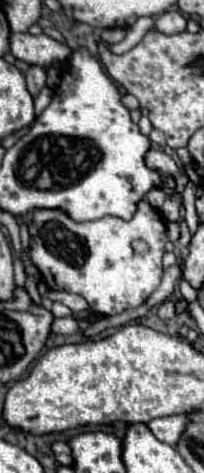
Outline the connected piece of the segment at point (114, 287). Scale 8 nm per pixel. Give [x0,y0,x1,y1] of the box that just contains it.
[29,199,167,315]

